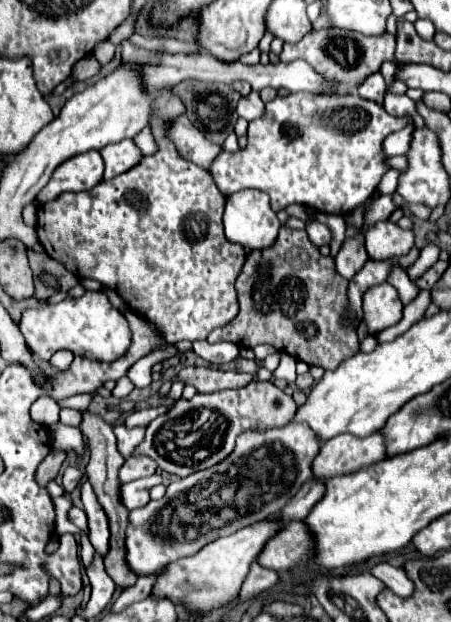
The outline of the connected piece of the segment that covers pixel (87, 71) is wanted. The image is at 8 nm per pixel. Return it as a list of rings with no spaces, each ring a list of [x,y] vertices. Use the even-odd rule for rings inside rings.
[[[87,55],[85,59],[81,59],[81,61],[73,67],[71,77],[75,77],[77,81],[85,81],[85,79],[95,77],[95,75],[99,73],[99,69],[101,69],[101,65],[97,63],[97,59],[95,59],[93,55]]]

